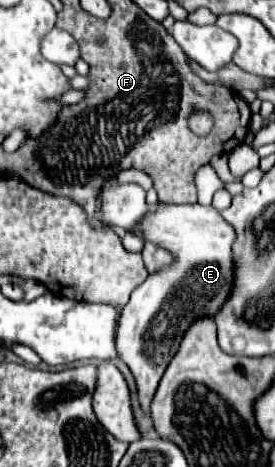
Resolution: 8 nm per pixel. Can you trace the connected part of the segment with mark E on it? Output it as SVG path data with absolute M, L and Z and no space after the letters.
M158 202L132 232L142 232L144 240L150 240L172 254L168 266L150 274L132 292L130 302L122 308L116 338L118 356L132 370L140 404L148 412L156 386L192 322L198 318L214 318L220 312L220 306L230 298L230 288L234 288L236 278L232 254L236 232L212 206L162 202Z

